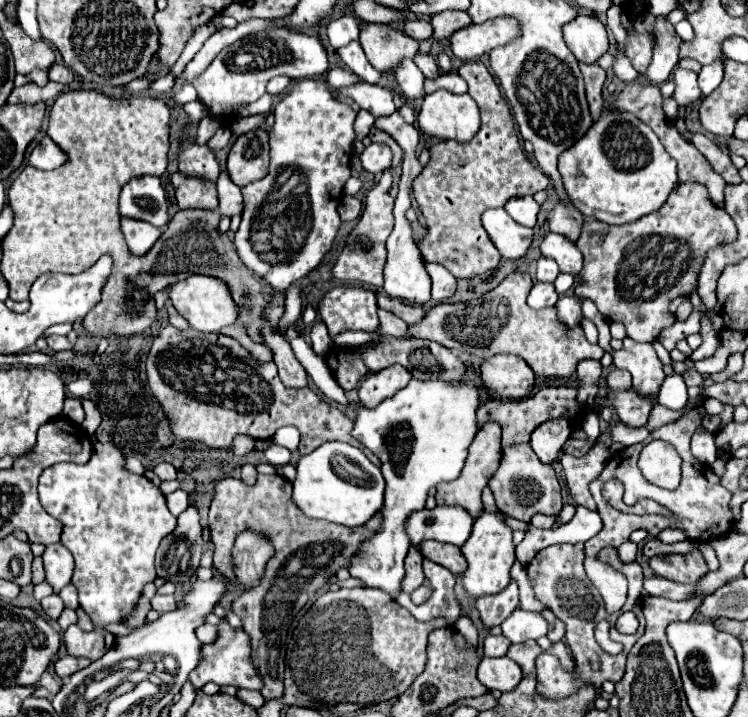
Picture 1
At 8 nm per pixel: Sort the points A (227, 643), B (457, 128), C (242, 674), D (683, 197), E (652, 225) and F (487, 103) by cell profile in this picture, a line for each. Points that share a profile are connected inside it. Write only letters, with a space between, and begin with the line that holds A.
A C
B
D E
F

